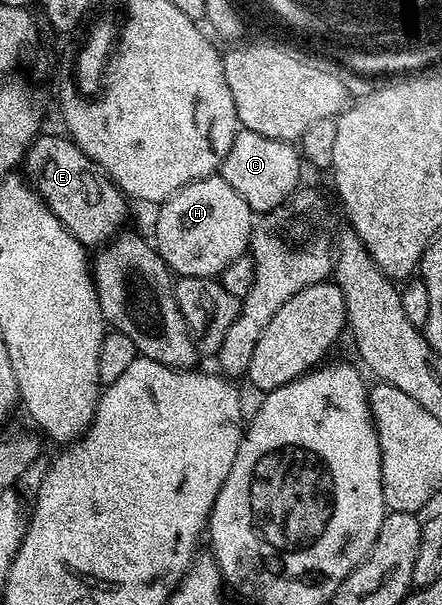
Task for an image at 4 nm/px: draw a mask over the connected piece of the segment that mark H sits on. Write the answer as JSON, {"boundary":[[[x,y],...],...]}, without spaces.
{"boundary":[[[220,174],[184,185],[157,212],[158,221],[154,224],[153,239],[166,267],[178,276],[221,277],[222,271],[232,266],[236,258],[247,255],[250,238],[256,227],[256,213],[248,206],[248,202],[244,202],[244,198],[240,198],[240,194],[236,194],[236,190],[232,190],[232,186],[228,186],[228,182]]]}

